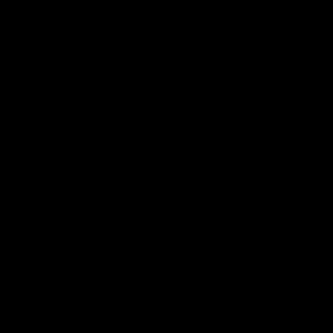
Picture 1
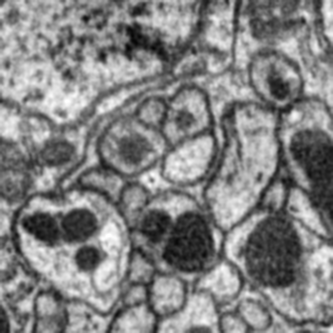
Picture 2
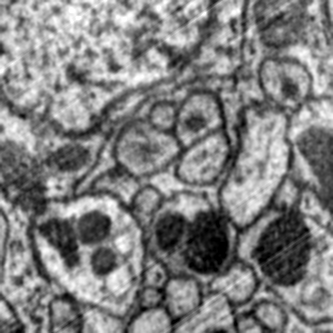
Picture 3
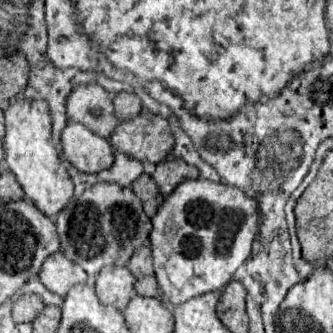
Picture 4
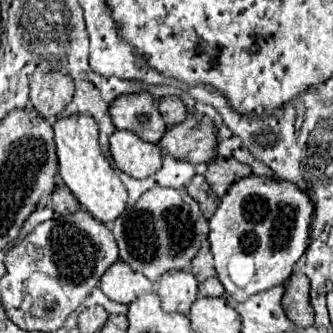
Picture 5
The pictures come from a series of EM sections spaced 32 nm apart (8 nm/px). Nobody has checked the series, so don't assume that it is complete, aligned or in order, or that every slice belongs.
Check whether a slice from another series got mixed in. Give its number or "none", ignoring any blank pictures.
none

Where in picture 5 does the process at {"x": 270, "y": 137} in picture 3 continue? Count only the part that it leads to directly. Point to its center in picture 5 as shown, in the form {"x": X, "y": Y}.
{"x": 83, "y": 167}

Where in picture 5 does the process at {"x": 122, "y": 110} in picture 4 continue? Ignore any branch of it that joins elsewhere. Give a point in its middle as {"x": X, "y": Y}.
{"x": 174, "y": 110}

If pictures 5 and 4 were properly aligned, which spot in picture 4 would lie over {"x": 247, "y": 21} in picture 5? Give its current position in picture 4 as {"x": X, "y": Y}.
{"x": 207, "y": 25}

